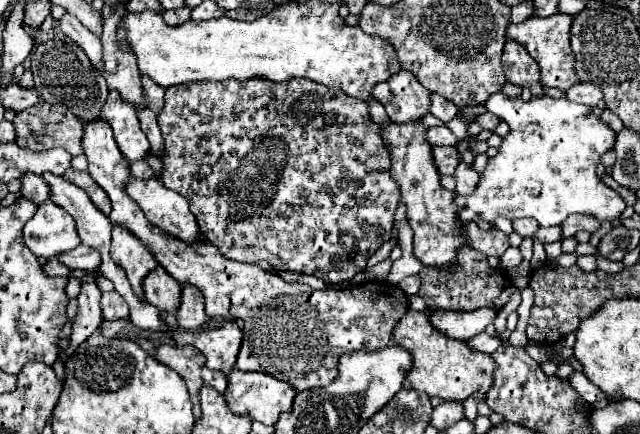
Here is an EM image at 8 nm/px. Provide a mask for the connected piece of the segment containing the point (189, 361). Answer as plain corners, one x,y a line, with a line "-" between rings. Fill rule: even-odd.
162,344
156,348
156,358
170,366
174,372
178,372
182,376
182,380
188,386
190,398
192,398
192,406
194,406
194,416
200,418
200,400
198,400
198,392
202,388
202,376
200,370
206,364
204,356
200,354
200,350
196,350
194,346
186,344
186,346
170,346
170,344

